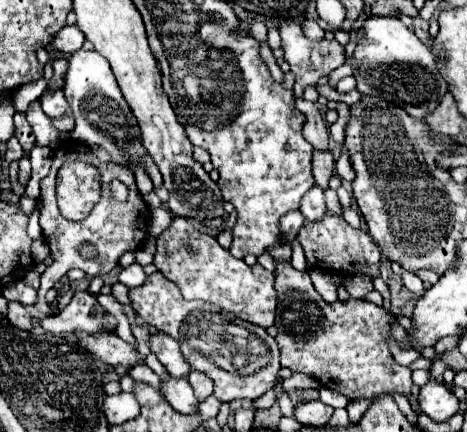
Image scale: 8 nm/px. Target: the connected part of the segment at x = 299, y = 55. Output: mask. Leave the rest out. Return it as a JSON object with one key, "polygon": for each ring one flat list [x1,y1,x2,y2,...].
{"polygon":[[286,24,278,30,282,36,284,60,290,64,292,74,296,76,296,98,302,98,306,84,316,84,322,76,328,76,346,60,344,46,336,40,310,40,304,36,299,24]]}

